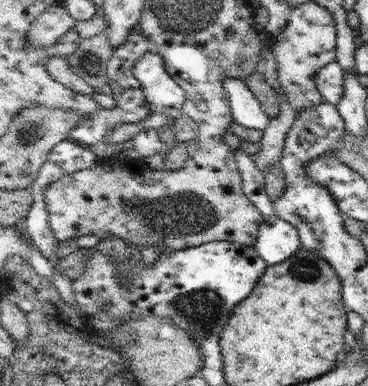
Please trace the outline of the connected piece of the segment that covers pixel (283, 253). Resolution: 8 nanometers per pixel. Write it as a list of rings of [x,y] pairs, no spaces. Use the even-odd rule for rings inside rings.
[[[277,215],[265,216],[257,234],[256,243],[252,246],[267,265],[282,263],[301,247],[298,230]]]

